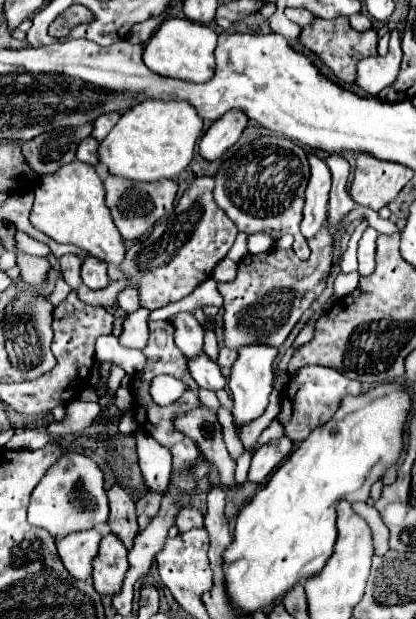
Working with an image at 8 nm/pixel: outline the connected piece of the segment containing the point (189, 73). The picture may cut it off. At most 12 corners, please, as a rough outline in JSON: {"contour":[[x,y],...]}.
{"contour":[[167,18],[143,62],[161,76],[205,82],[217,32]]}

